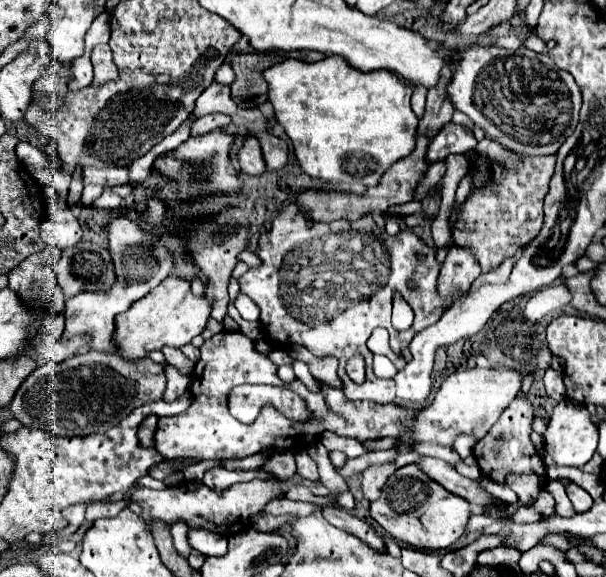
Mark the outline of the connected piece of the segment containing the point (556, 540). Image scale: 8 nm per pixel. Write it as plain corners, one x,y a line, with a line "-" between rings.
558,534
558,535
547,535
538,543
538,545
548,544
552,545
560,550
567,551
572,548
568,536
566,534

